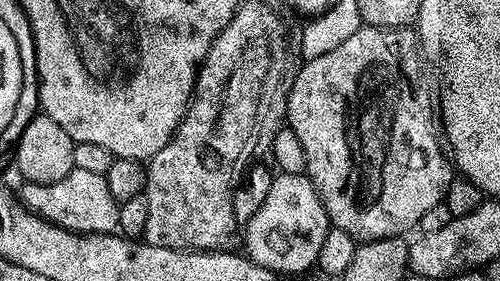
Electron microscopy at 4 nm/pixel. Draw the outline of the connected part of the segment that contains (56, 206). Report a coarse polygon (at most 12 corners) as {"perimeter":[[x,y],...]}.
{"perimeter":[[105,175],[23,182],[26,206],[65,231],[118,231]]}

